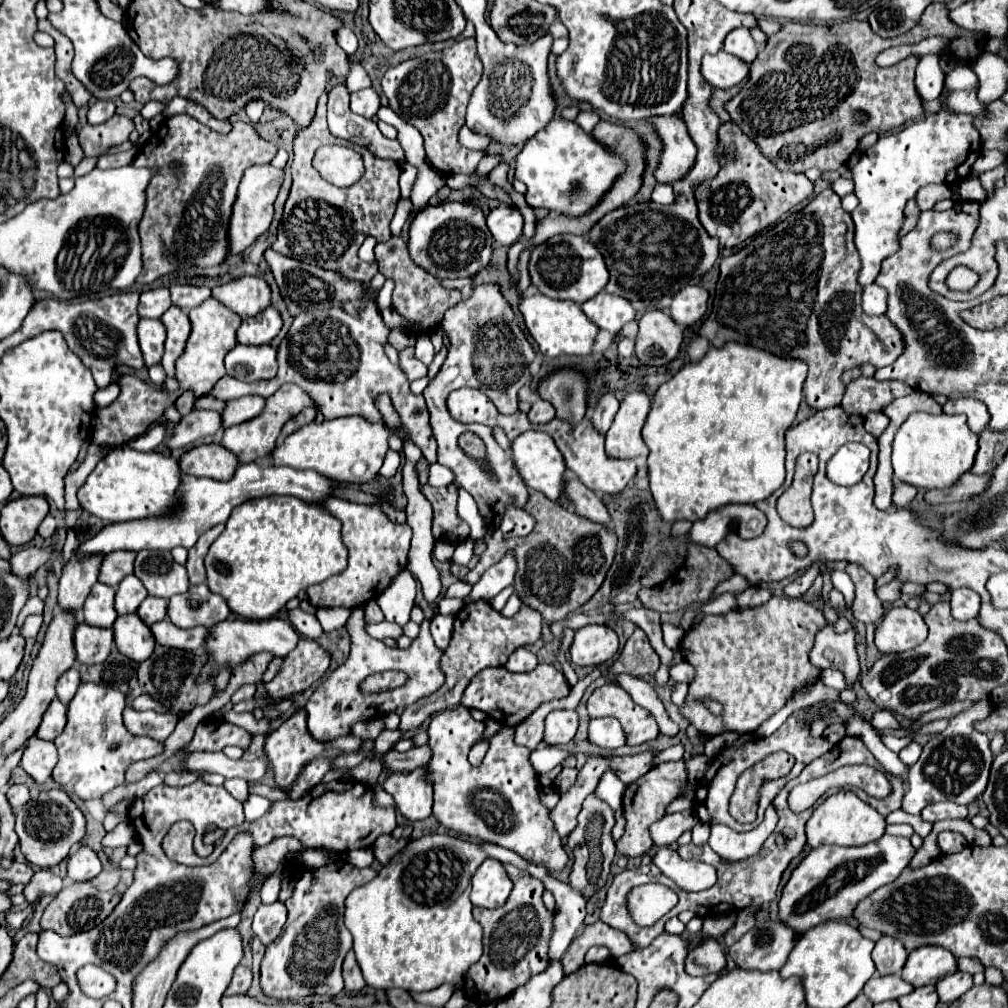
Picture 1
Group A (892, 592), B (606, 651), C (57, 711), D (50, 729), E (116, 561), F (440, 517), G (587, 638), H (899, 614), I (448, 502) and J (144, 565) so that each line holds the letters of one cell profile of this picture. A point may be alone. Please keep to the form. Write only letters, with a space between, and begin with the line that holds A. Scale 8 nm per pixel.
A
B G
C D
E
F I
H
J

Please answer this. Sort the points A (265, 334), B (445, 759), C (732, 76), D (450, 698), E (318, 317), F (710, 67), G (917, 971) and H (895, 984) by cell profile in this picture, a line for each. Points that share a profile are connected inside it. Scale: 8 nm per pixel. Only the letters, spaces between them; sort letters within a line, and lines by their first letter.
A
B
C F
D
E
G
H

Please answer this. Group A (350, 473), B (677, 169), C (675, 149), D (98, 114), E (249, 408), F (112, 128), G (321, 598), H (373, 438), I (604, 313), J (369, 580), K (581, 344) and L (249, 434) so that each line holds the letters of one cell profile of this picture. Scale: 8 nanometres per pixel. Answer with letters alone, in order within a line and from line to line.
A H
B C
D
E
F
G J
I
K
L

